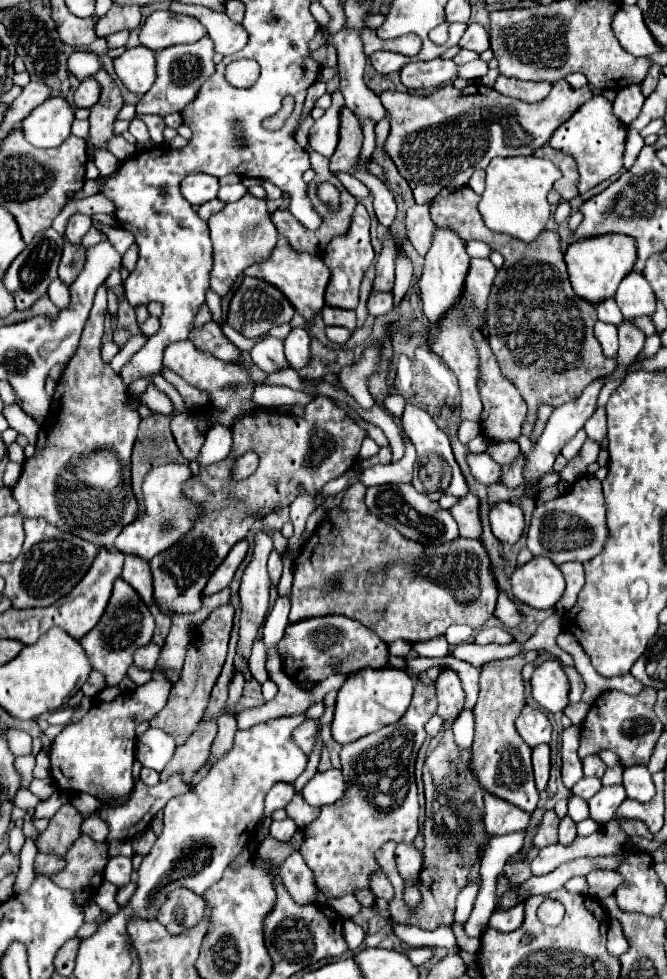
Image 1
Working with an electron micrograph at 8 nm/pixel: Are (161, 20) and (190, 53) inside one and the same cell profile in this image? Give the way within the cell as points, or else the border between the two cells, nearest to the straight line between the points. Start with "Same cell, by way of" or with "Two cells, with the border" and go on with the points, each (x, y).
Two cells, with the border (154, 51), (164, 50), (165, 48), (169, 48), (169, 46), (198, 42), (199, 40), (201, 40), (201, 38), (203, 38), (203, 36), (208, 35)

